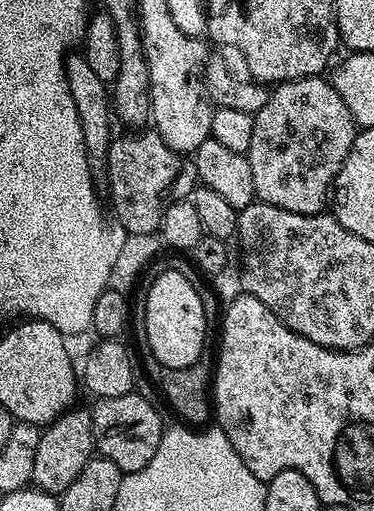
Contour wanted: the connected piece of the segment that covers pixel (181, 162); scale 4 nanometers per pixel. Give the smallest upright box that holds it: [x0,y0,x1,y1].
[104,130,199,236]

